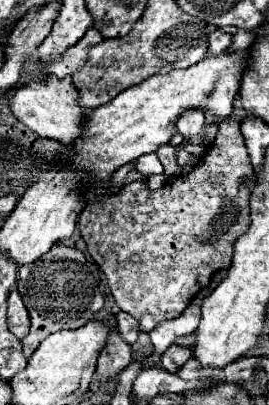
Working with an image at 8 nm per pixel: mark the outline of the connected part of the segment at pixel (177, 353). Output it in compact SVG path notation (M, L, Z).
M171 344L165 354L161 356L161 366L169 372L175 372L179 366L183 366L191 358L191 350L179 344Z

